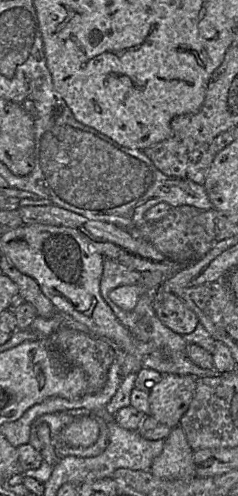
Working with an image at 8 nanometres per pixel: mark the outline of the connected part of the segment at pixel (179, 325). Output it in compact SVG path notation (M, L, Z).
M155 292L154 310L166 327L181 335L192 333L199 324L197 315L174 293Z

